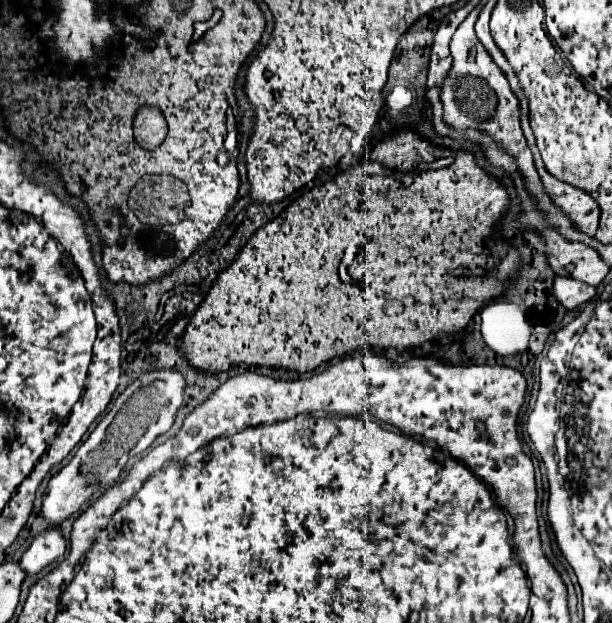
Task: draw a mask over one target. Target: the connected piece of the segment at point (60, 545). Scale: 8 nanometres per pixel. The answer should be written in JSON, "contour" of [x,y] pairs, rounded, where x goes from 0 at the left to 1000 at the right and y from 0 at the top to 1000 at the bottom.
{"contour":[[[95,848],[72,851],[52,867],[46,883],[36,889],[33,909],[42,915],[46,925],[52,925],[65,918],[72,909],[78,909],[85,899],[98,896],[105,883],[108,883],[108,870],[105,870],[101,854]]]}

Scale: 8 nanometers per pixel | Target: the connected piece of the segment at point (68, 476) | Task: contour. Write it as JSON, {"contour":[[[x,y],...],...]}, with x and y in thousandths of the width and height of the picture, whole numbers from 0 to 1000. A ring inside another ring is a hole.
{"contour":[[[248,594],[229,600],[183,648],[180,661],[160,677],[141,709],[131,713],[121,735],[82,767],[75,799],[69,809],[69,825],[78,838],[95,841],[131,819],[134,809],[163,796],[176,780],[183,780],[203,745],[229,732],[245,713],[284,681],[284,668],[297,648],[304,623],[304,607],[291,594]]]}

